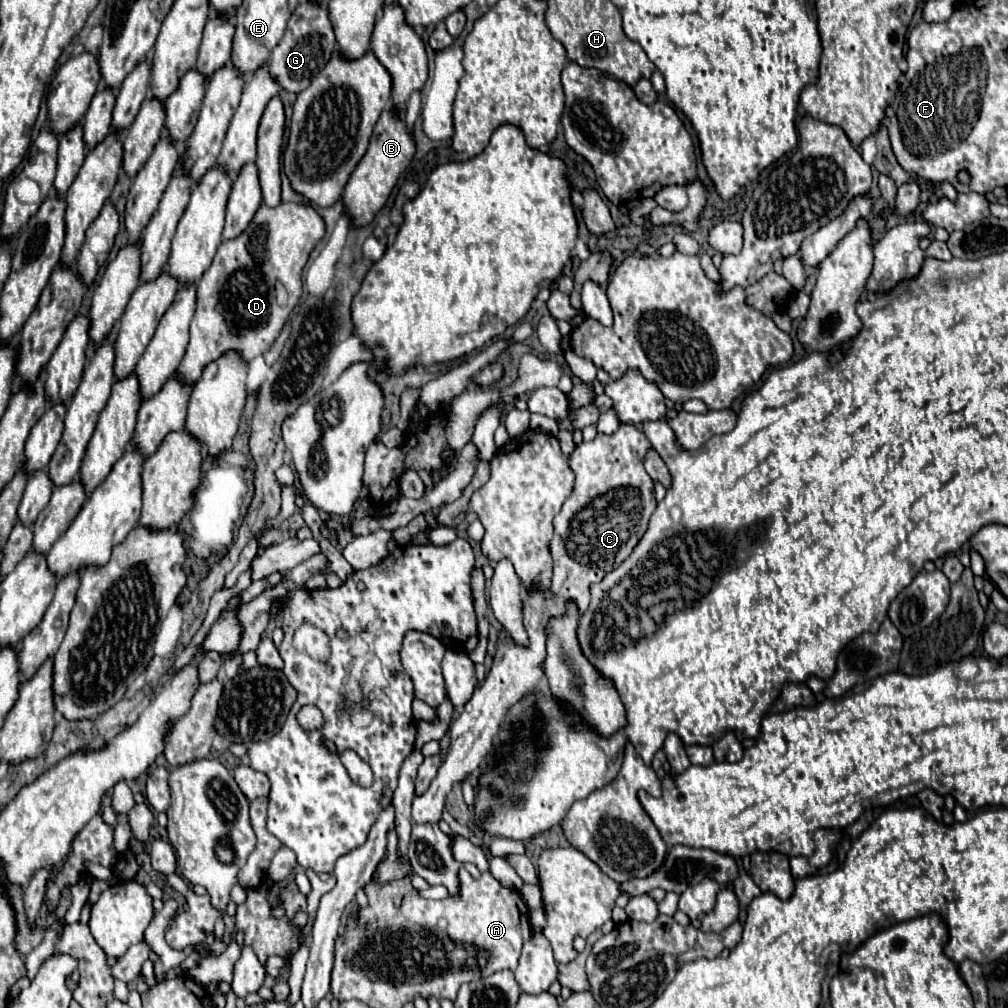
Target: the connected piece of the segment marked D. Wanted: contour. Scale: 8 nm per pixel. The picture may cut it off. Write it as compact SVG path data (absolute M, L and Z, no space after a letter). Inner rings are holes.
M281 203L275 209L261 205L251 225L237 239L223 241L219 245L211 267L197 283L197 309L191 319L189 345L177 367L181 383L195 387L195 383L201 379L203 367L207 367L207 363L219 359L219 355L227 351L237 351L245 363L251 363L251 359L263 355L275 343L293 307L299 303L303 291L301 271L309 259L309 253L323 235L325 235L325 223L313 207L307 207L303 203ZM279 289L285 291L285 297L279 295Z

